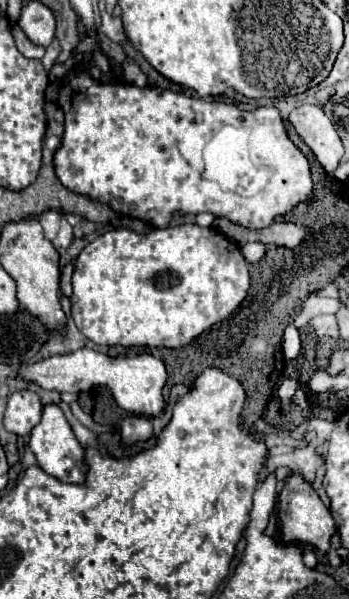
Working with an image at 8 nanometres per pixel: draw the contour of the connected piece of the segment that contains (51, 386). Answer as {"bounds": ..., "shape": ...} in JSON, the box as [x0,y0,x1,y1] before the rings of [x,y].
{"bounds":[16,348,166,416],"shape":[[[82,348],[70,354],[56,354],[44,358],[34,364],[24,364],[16,378],[32,382],[44,390],[58,390],[58,392],[82,392],[90,390],[92,386],[108,386],[114,392],[114,400],[120,408],[134,414],[158,416],[164,408],[162,388],[166,384],[166,368],[160,358],[150,354],[138,354],[132,358],[108,358],[90,348]]]}

